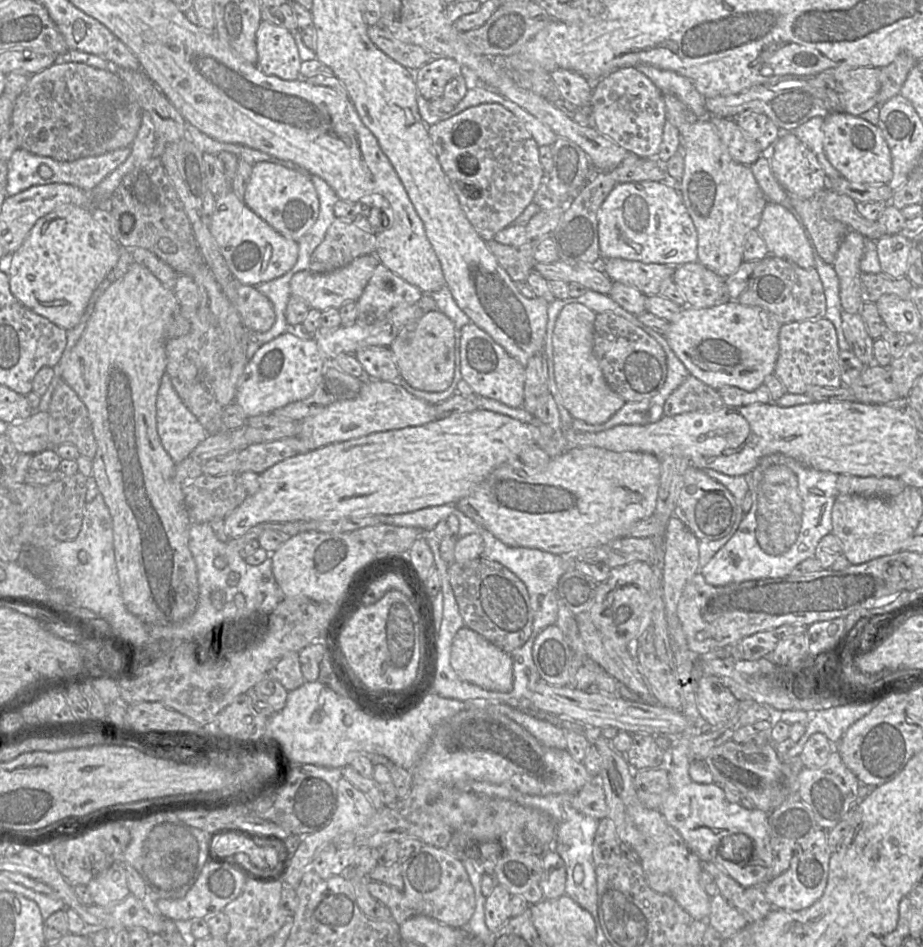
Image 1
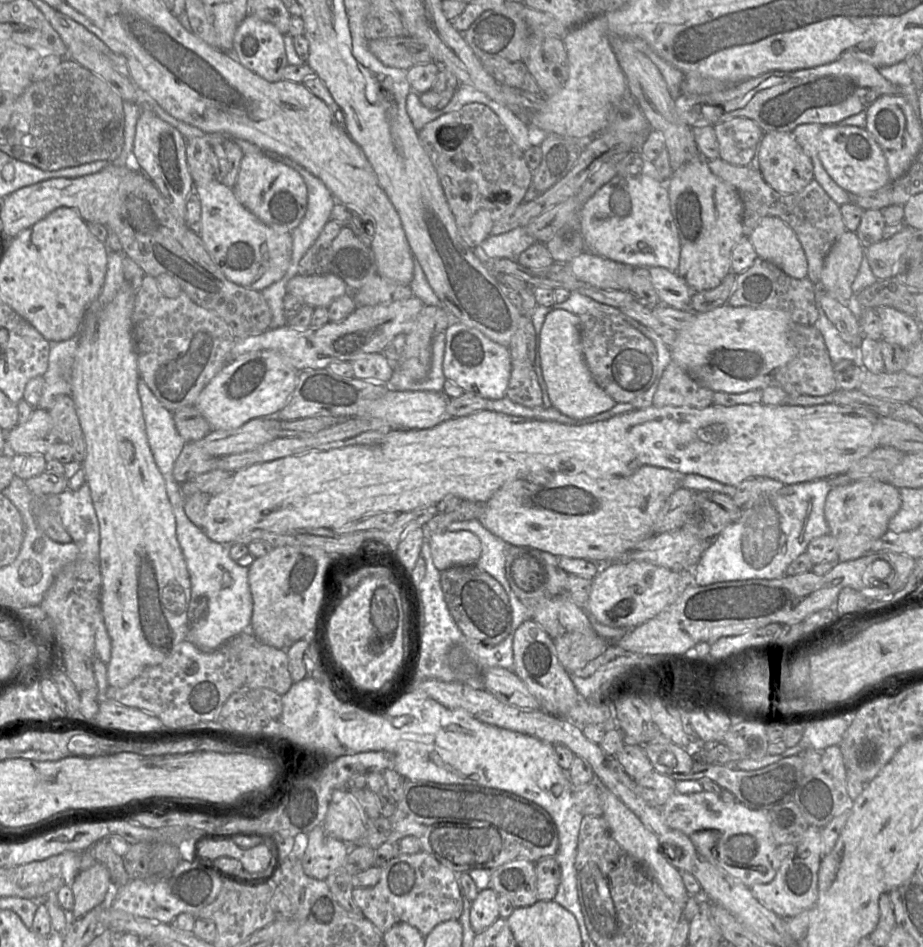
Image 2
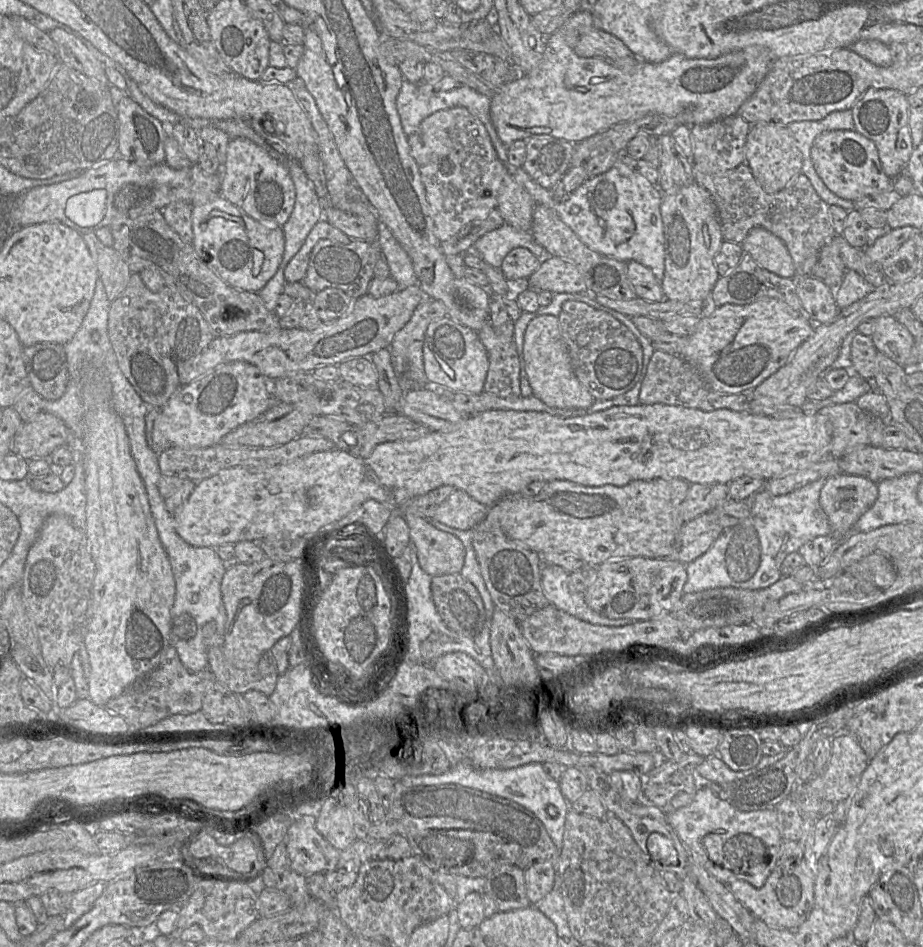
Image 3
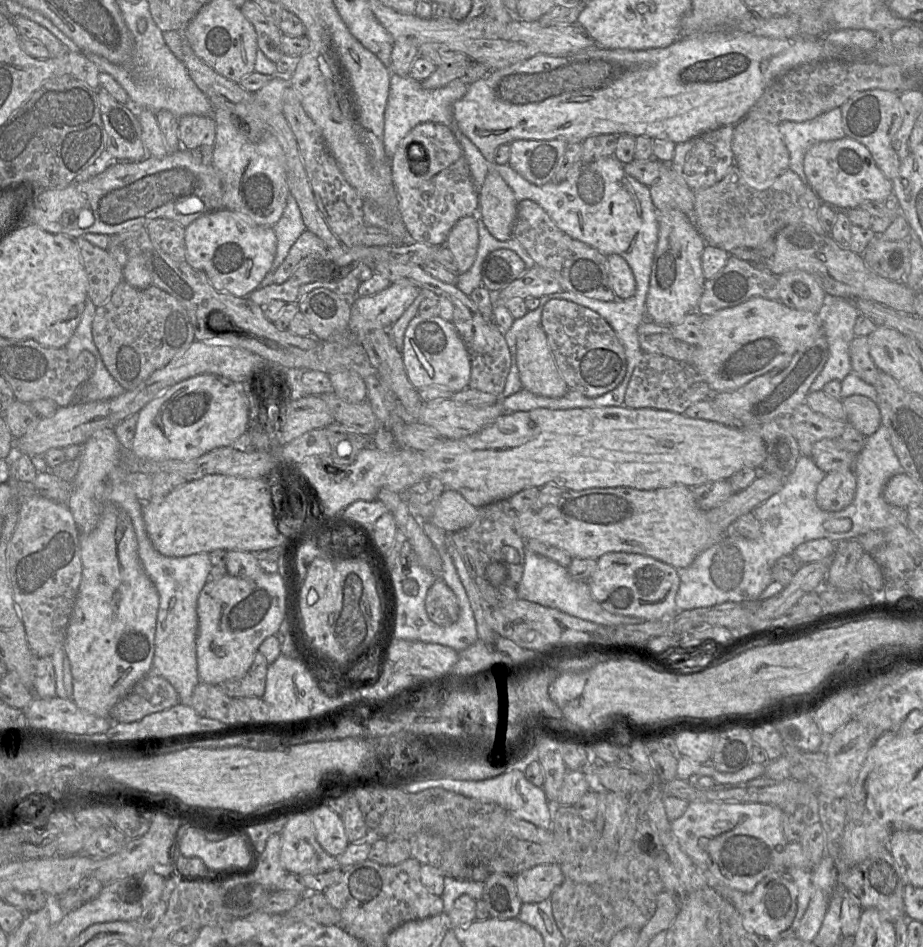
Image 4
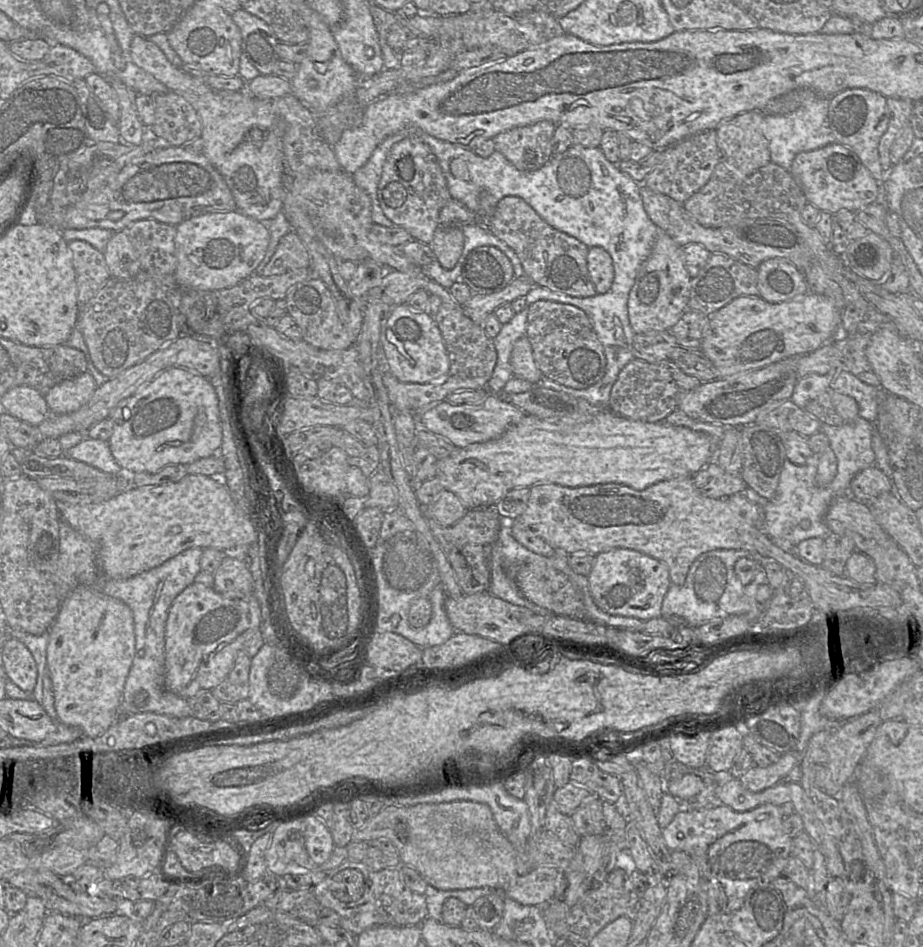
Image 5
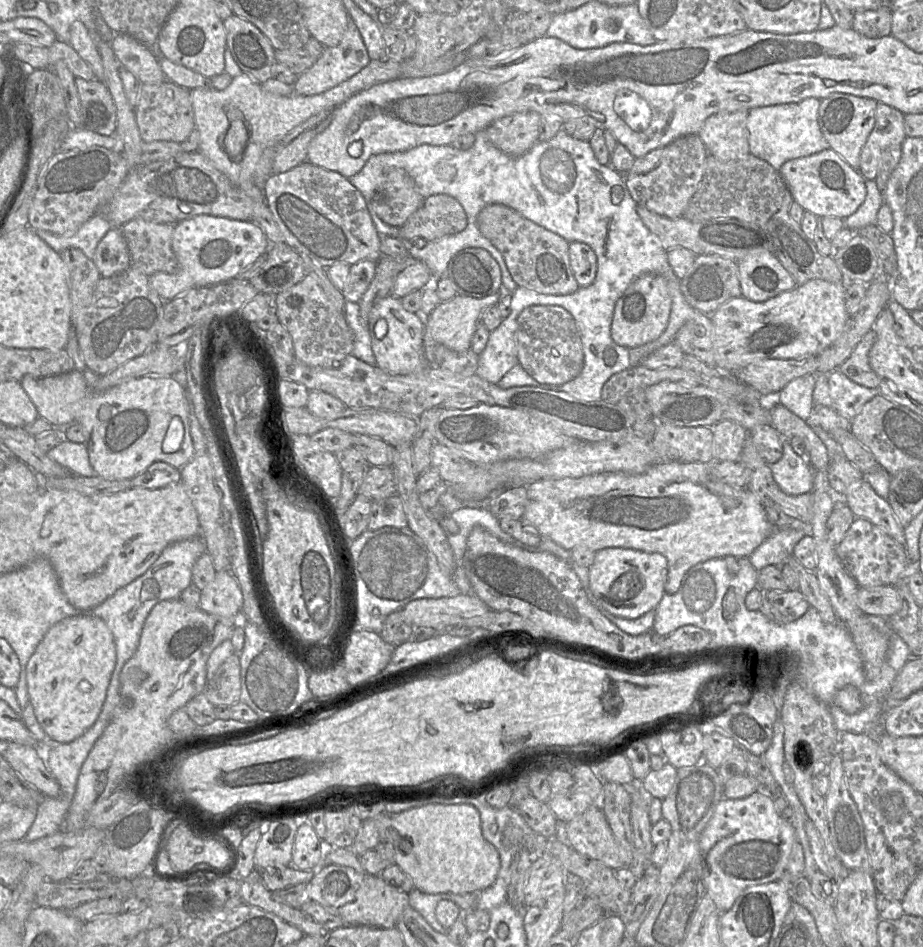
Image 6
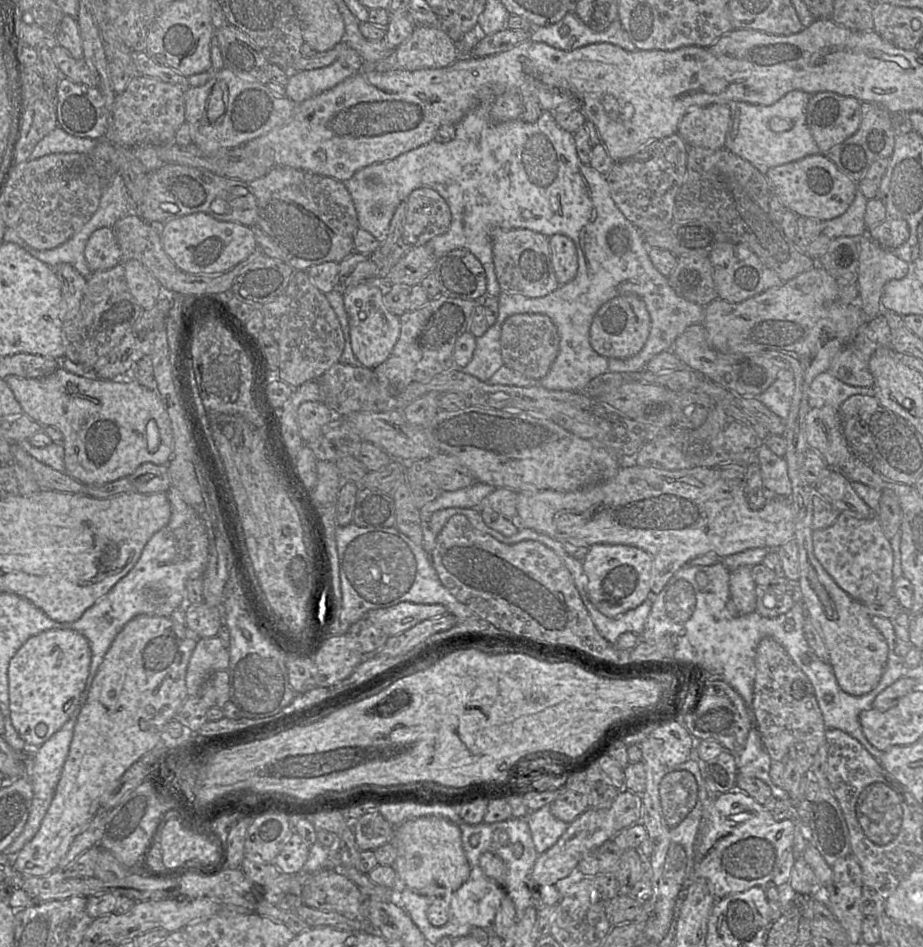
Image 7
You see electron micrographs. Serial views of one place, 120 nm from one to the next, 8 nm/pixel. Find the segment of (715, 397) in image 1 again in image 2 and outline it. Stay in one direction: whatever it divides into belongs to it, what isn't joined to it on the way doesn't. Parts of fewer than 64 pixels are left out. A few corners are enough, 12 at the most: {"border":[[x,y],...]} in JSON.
{"border":[[672,361],[653,406],[706,408],[714,391]]}

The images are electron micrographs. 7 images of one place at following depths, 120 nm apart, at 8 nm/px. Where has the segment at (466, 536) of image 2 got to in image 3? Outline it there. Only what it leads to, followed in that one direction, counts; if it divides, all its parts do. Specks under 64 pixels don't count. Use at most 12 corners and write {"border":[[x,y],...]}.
{"border":[[405,513],[418,563],[431,577],[460,573],[466,552],[432,520]]}

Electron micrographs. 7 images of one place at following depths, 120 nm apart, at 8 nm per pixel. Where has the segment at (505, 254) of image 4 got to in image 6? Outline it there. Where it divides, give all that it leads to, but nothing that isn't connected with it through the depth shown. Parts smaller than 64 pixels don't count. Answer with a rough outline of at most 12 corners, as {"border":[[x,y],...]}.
{"border":[[483,248],[458,252],[443,277],[459,296],[502,289],[499,264]]}

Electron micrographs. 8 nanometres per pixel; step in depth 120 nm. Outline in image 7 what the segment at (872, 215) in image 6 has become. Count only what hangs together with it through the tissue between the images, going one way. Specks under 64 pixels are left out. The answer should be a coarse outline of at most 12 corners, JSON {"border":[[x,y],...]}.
{"border":[[857,190],[848,209],[823,221],[832,239],[867,234],[867,199]]}

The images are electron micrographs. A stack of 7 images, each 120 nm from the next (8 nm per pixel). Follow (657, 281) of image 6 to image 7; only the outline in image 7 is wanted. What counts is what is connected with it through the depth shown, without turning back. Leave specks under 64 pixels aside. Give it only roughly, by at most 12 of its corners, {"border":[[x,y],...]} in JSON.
{"border":[[634,294],[595,314],[590,344],[608,359],[645,345],[651,319]]}

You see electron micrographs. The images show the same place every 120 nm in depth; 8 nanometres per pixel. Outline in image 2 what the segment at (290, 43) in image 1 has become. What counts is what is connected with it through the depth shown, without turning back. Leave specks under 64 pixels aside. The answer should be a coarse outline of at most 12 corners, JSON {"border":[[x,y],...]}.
{"border":[[249,13],[231,53],[269,82],[284,80],[284,35]]}

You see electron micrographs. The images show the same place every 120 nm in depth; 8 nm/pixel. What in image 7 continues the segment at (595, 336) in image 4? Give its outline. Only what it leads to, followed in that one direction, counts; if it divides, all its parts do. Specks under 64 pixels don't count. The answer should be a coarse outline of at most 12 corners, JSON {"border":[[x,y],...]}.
{"border":[[515,314],[502,324],[504,366],[541,379],[559,351],[544,314]]}

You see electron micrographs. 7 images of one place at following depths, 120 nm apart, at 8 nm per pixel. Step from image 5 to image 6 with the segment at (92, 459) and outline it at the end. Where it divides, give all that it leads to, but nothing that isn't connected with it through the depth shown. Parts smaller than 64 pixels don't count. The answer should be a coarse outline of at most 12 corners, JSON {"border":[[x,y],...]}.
{"border":[[64,439],[46,456],[74,475],[95,475],[86,443]]}

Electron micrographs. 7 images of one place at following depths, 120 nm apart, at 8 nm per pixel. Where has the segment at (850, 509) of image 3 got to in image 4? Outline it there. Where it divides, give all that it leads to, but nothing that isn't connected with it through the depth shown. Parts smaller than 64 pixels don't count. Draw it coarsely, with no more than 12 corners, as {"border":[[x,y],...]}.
{"border":[[853,469],[826,473],[816,502],[841,511],[853,502]]}

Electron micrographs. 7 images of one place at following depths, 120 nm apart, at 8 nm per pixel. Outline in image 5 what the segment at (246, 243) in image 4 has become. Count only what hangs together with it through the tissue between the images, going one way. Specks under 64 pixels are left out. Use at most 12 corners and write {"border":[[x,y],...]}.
{"border":[[237,210],[176,228],[180,285],[231,288],[253,275],[267,224]]}

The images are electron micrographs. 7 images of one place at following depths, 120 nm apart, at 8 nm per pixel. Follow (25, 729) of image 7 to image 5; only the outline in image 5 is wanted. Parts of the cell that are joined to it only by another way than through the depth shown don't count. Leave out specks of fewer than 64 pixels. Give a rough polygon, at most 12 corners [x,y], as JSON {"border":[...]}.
{"border":[[64,600],[47,646],[58,720],[87,737],[120,717],[129,606]]}

